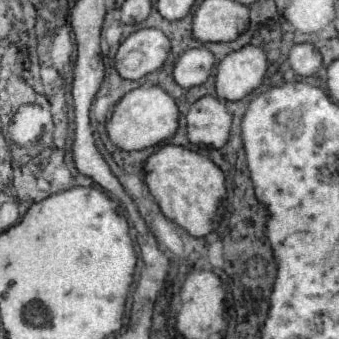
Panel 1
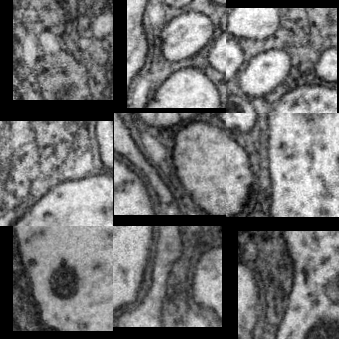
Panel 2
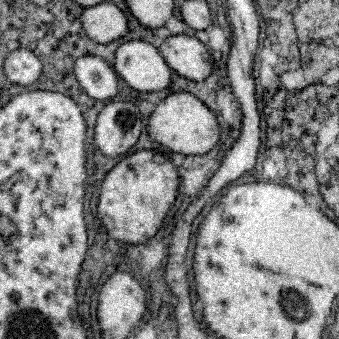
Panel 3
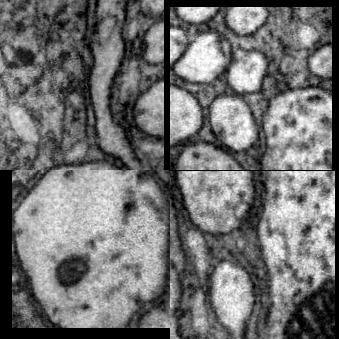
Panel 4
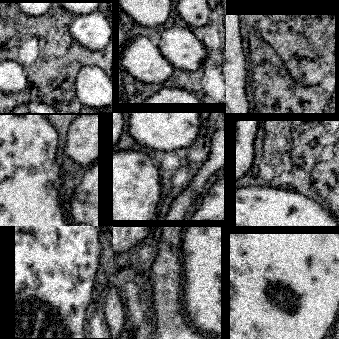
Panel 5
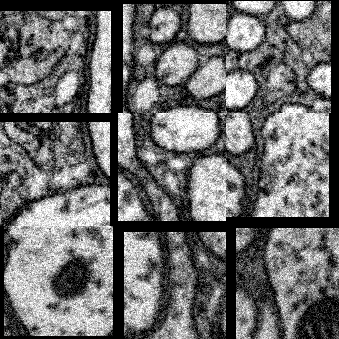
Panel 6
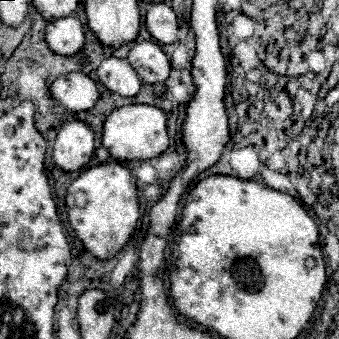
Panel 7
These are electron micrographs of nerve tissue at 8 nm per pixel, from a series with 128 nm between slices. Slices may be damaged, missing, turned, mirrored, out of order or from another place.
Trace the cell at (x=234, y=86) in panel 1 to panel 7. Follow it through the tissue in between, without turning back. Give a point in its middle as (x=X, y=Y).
(x=74, y=92)

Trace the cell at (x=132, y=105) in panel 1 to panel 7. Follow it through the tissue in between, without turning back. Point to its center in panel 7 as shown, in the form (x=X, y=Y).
(x=139, y=133)

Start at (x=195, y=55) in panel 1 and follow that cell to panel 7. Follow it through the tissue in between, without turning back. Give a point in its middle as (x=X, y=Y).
(x=118, y=78)

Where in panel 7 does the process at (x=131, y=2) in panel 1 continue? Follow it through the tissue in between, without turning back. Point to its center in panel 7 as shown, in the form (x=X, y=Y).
(x=160, y=20)

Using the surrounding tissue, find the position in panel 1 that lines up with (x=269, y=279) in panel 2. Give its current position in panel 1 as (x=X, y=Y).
(x=243, y=284)

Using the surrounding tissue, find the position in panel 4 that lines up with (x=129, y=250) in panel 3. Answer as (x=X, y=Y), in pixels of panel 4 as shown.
(x=216, y=235)

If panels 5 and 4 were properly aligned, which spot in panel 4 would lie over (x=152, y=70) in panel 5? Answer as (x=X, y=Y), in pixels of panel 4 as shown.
(x=197, y=71)

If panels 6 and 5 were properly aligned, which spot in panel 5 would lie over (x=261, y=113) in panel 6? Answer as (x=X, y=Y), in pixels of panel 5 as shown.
(x=51, y=123)

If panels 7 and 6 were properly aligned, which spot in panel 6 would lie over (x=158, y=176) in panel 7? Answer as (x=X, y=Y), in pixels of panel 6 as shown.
(x=171, y=170)

